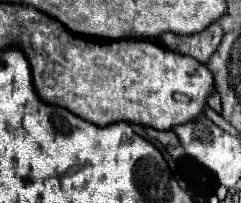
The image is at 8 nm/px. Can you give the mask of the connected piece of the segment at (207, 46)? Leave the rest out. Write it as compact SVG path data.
M213 23L205 31L195 33L195 35L167 33L161 37L161 43L167 49L173 49L173 51L189 55L201 63L207 63L217 53L221 39L223 39L223 29L219 23Z

